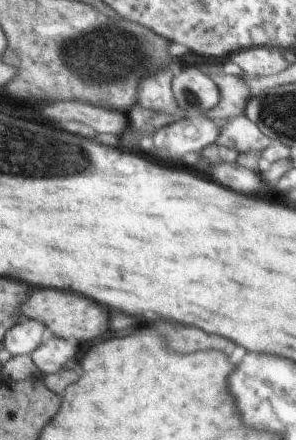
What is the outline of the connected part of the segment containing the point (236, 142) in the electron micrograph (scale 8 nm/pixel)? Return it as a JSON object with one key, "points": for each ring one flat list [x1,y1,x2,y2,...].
{"points":[[245,114,224,120,220,126,221,133,215,144,236,149,239,153,261,152,274,143]]}

